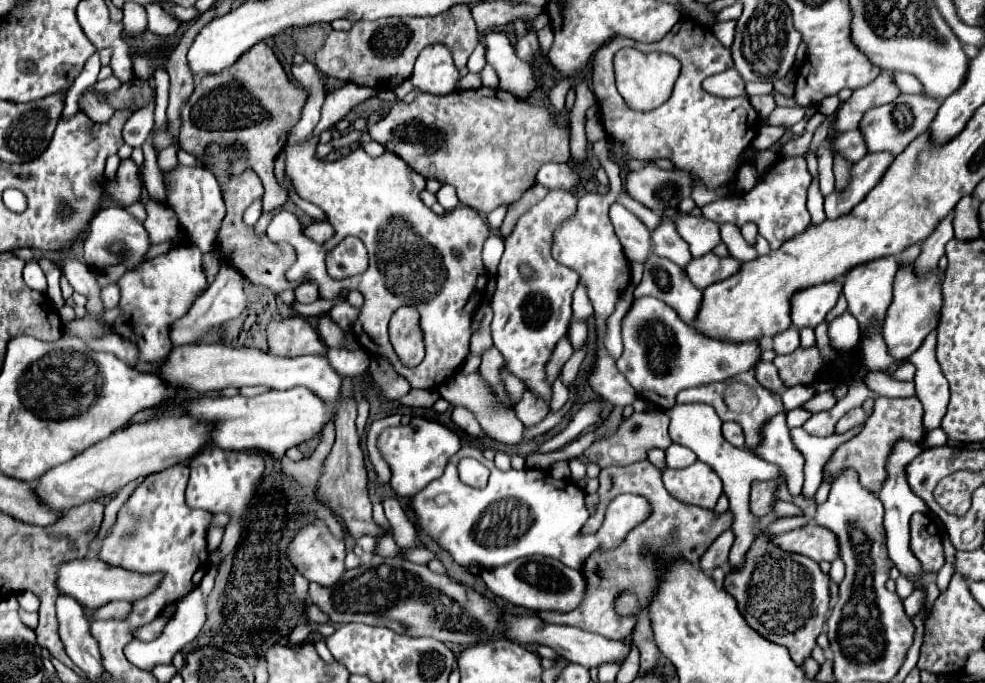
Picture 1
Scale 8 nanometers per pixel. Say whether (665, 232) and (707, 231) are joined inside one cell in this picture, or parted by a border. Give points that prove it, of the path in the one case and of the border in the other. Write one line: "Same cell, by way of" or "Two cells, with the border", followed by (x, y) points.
Two cells, with the border (663, 216), (673, 219), (679, 234), (688, 243), (693, 258)

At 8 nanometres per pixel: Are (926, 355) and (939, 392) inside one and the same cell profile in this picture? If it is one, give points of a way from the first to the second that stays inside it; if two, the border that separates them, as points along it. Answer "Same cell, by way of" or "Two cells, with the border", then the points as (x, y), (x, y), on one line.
Same cell, by way of (928, 396), (939, 396)

